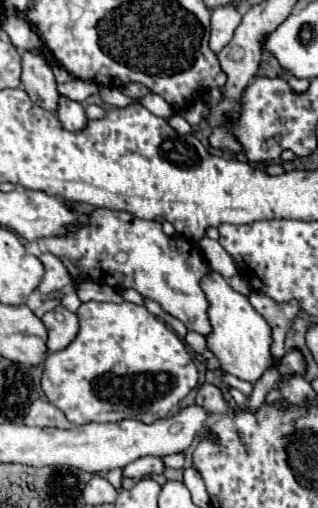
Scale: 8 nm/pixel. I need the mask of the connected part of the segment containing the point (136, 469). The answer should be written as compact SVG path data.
M143 456L143 458L137 458L135 462L127 464L123 468L123 476L125 478L133 478L133 480L141 480L149 474L161 474L165 470L161 458L157 456Z

